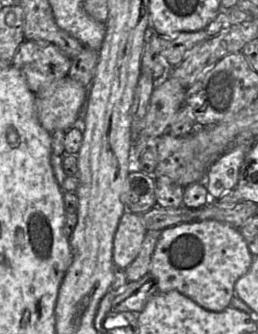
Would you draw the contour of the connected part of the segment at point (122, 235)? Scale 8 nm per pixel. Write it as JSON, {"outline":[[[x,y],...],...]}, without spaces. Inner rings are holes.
{"outline":[[[125,211],[113,240],[113,261],[125,269],[139,254],[147,229],[140,214]]]}

